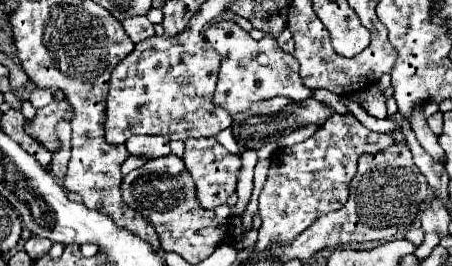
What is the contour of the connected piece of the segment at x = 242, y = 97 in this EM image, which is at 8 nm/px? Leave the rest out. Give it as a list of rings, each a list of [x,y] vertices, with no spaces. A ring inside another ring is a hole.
[[[220,20],[206,28],[206,42],[220,54],[220,84],[216,86],[214,104],[224,108],[228,114],[238,114],[248,110],[256,102],[264,102],[276,96],[286,96],[290,100],[306,100],[312,96],[310,88],[300,84],[298,64],[292,54],[280,50],[272,36],[264,36],[262,40],[254,40],[246,30],[242,30],[232,20]]]

